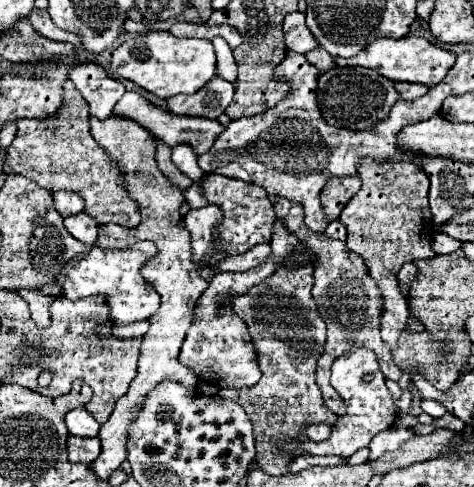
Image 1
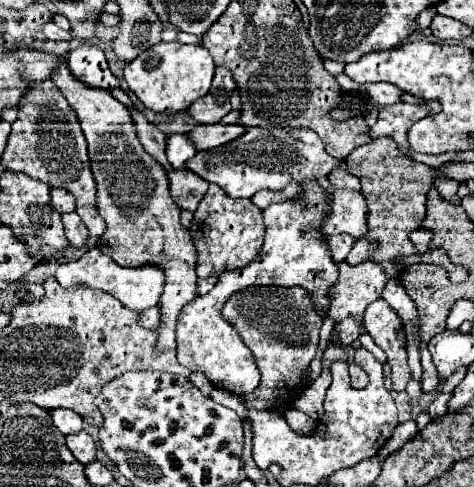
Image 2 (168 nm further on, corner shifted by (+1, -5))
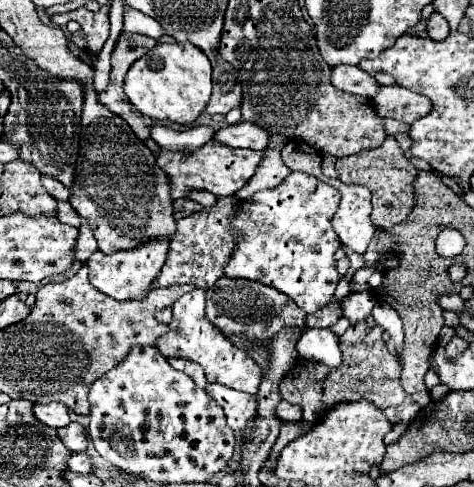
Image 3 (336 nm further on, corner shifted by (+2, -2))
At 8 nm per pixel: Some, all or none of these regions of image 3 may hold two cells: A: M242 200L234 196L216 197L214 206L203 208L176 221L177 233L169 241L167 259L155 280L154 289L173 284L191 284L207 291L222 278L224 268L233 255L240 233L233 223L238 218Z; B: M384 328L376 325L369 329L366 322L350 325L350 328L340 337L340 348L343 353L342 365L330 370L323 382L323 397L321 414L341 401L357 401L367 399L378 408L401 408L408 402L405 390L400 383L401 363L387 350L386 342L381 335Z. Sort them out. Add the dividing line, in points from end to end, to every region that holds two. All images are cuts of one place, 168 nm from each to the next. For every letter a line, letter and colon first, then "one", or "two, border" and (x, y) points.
A: one
B: one

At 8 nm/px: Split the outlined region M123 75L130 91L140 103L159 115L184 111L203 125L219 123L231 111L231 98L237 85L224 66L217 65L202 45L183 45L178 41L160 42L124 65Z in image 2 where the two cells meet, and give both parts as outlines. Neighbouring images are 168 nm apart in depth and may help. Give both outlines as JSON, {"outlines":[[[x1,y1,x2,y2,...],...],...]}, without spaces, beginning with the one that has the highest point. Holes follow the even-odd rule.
{"outlines":[[[178,41,160,42,124,65,123,75,130,91,140,103,159,115,187,112,192,103,204,97,215,75,215,63,202,45,183,45]],[[215,66,211,90,192,103,187,115,203,125,219,123,231,111,231,98,237,90,234,76,224,66]]]}

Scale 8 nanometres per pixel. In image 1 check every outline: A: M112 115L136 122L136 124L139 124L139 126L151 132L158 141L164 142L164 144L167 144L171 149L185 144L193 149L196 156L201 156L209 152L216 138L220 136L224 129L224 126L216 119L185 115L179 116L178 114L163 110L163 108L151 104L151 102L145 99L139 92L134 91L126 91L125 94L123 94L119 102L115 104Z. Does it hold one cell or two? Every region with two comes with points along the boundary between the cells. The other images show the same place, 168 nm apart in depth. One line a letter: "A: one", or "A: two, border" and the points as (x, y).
A: one

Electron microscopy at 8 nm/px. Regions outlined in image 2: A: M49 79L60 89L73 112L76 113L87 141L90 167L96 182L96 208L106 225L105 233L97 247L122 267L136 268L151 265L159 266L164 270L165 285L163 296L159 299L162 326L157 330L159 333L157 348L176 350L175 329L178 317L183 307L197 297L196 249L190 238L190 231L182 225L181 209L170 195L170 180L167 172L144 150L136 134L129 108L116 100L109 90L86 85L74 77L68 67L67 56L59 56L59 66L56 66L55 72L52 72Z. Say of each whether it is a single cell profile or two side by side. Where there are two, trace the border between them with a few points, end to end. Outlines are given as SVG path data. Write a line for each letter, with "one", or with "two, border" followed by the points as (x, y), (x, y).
A: one

